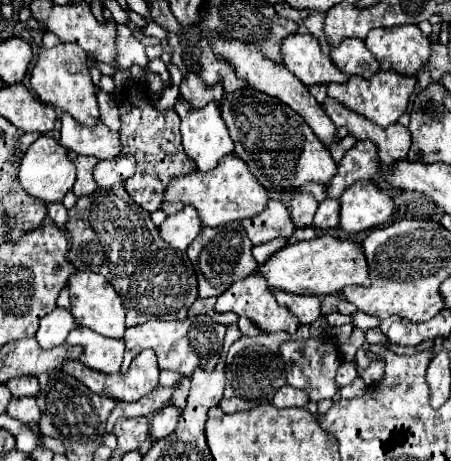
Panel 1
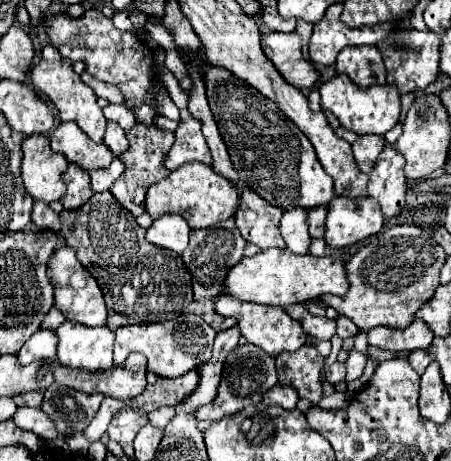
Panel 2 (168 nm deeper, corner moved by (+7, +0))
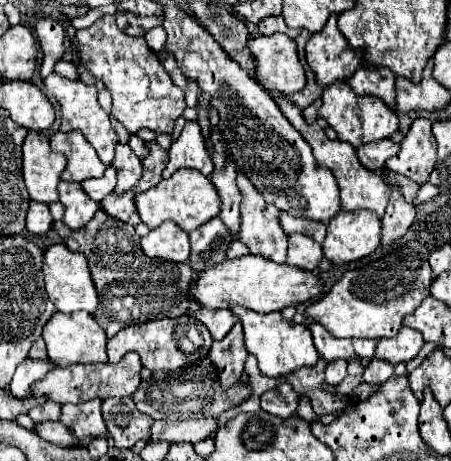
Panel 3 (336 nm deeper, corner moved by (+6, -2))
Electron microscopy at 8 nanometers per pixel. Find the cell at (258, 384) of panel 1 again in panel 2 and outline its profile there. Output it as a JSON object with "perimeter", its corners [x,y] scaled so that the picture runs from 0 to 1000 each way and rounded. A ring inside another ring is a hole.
{"perimeter":[[[539,746],[525,751],[517,764],[508,764],[499,781],[499,803],[490,816],[486,850],[477,868],[459,881],[446,881],[437,889],[437,907],[446,911],[490,911],[503,898],[525,898],[552,876],[574,876],[583,859],[614,833],[614,803],[610,803],[610,777],[601,777],[592,764],[579,764],[579,755],[565,755],[565,746]],[[508,794],[517,794],[508,803]]]}

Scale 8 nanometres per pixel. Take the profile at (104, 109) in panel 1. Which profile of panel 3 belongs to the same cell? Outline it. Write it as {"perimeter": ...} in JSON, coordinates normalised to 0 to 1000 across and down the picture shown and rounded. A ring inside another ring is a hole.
{"perimeter":[[[284,312],[257,317],[257,343],[253,343],[248,360],[262,373],[262,395],[257,395],[253,421],[275,421],[279,412],[293,412],[315,382],[315,351]]]}

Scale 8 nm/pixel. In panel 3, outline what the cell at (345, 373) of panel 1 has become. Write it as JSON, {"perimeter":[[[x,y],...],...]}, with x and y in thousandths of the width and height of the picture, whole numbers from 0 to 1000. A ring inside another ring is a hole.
{"perimeter":[[[736,781],[723,794],[723,833],[749,837],[767,816],[767,785],[763,781]]]}

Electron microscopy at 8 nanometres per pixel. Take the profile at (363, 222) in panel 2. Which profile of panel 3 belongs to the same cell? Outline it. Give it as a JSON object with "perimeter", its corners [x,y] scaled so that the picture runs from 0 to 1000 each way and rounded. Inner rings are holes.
{"perimeter":[[[754,456],[727,486],[727,512],[714,529],[718,555],[763,577],[820,555],[843,534],[843,477],[820,456]]]}

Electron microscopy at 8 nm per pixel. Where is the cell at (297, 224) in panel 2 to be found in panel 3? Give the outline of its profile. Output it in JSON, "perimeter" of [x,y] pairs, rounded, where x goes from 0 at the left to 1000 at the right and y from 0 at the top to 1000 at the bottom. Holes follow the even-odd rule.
{"perimeter":[[[647,508],[639,521],[639,560],[634,568],[643,577],[656,577],[665,586],[701,586],[710,564],[718,560],[714,538],[705,525],[696,525],[678,508]]]}

